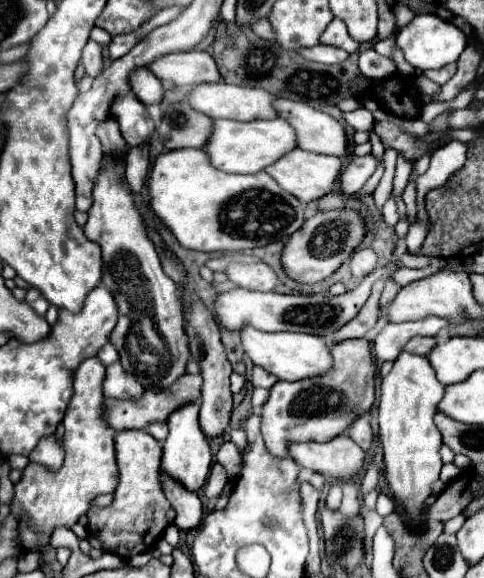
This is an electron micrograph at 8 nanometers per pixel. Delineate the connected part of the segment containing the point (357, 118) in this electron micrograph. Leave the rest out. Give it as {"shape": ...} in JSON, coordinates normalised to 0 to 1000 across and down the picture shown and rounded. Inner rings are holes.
{"shape":[[[742,187],[742,190],[729,190],[729,194],[713,194],[709,211],[721,221],[729,221],[733,228],[767,228],[775,204],[758,187]]]}

